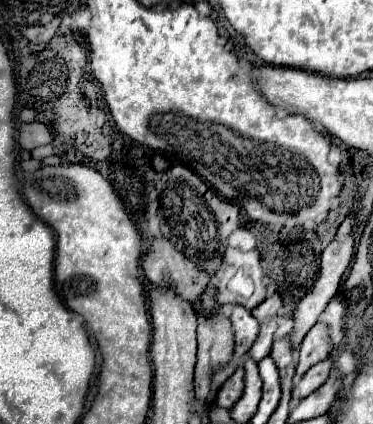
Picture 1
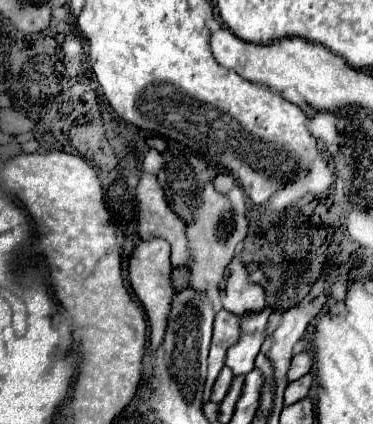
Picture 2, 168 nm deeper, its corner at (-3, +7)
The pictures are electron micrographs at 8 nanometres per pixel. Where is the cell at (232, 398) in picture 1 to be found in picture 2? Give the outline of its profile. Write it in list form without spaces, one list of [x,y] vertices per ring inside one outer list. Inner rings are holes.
[[[222,368],[220,370],[220,374],[218,374],[218,378],[216,378],[216,382],[214,382],[214,388],[212,388],[212,396],[210,396],[210,400],[212,402],[220,402],[224,396],[226,396],[226,392],[228,392],[228,386],[230,386],[230,380],[234,378],[234,374],[230,372],[230,368]]]

